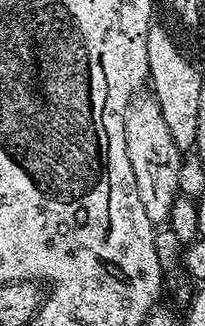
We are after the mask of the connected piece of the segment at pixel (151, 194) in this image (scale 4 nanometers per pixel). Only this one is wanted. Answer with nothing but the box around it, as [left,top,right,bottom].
[125,92,184,223]

